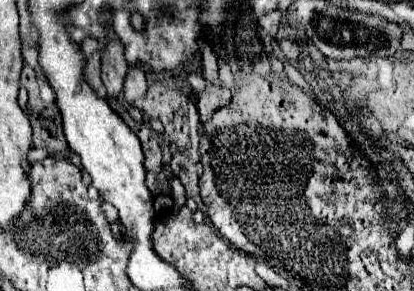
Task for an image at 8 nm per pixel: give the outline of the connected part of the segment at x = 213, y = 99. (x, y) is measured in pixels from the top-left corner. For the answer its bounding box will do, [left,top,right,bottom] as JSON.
[198,82,230,122]

